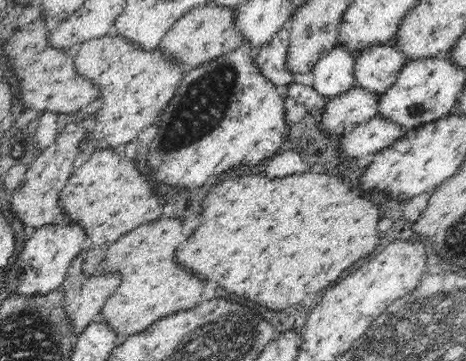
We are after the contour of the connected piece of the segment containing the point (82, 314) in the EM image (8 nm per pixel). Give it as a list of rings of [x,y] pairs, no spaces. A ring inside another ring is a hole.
[[[85,250],[73,260],[73,263],[71,263],[67,271],[67,277],[60,286],[65,290],[65,303],[63,304],[65,304],[65,310],[69,312],[71,326],[74,327],[76,335],[81,334],[87,325],[101,318],[103,305],[105,305],[107,299],[121,285],[121,272],[105,270],[99,273],[99,275],[87,274],[83,270],[83,263],[85,263]]]

